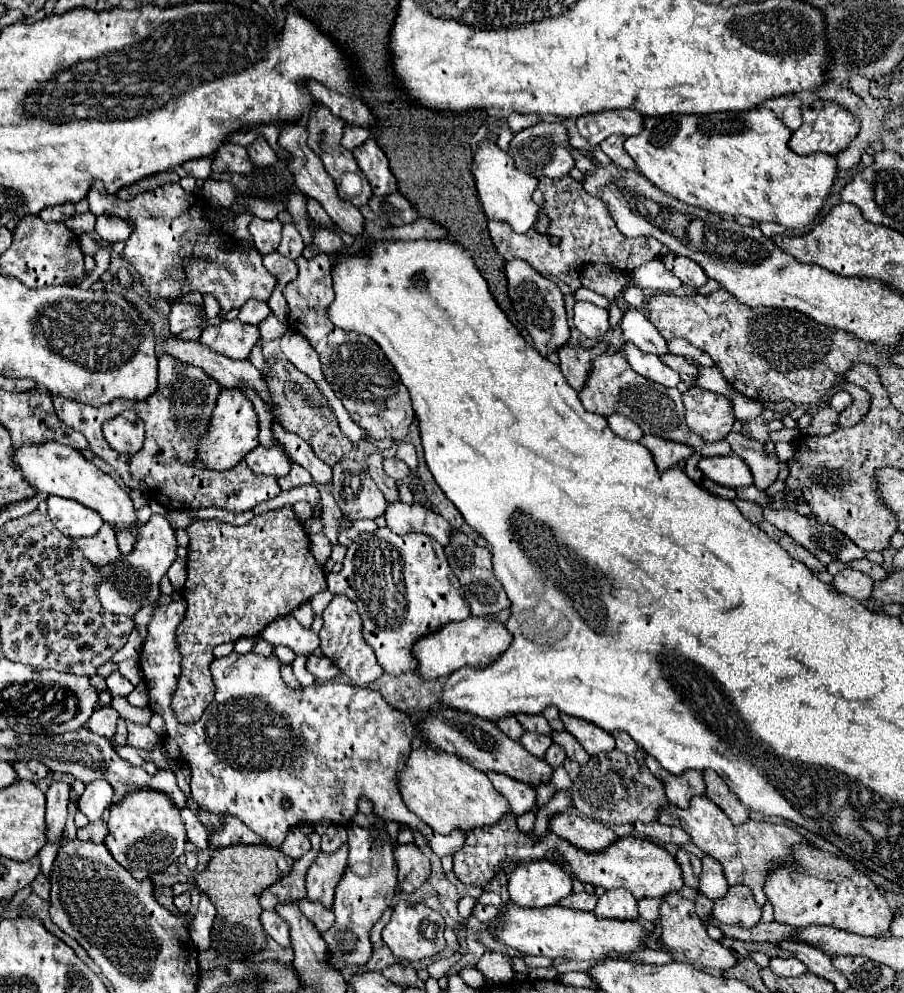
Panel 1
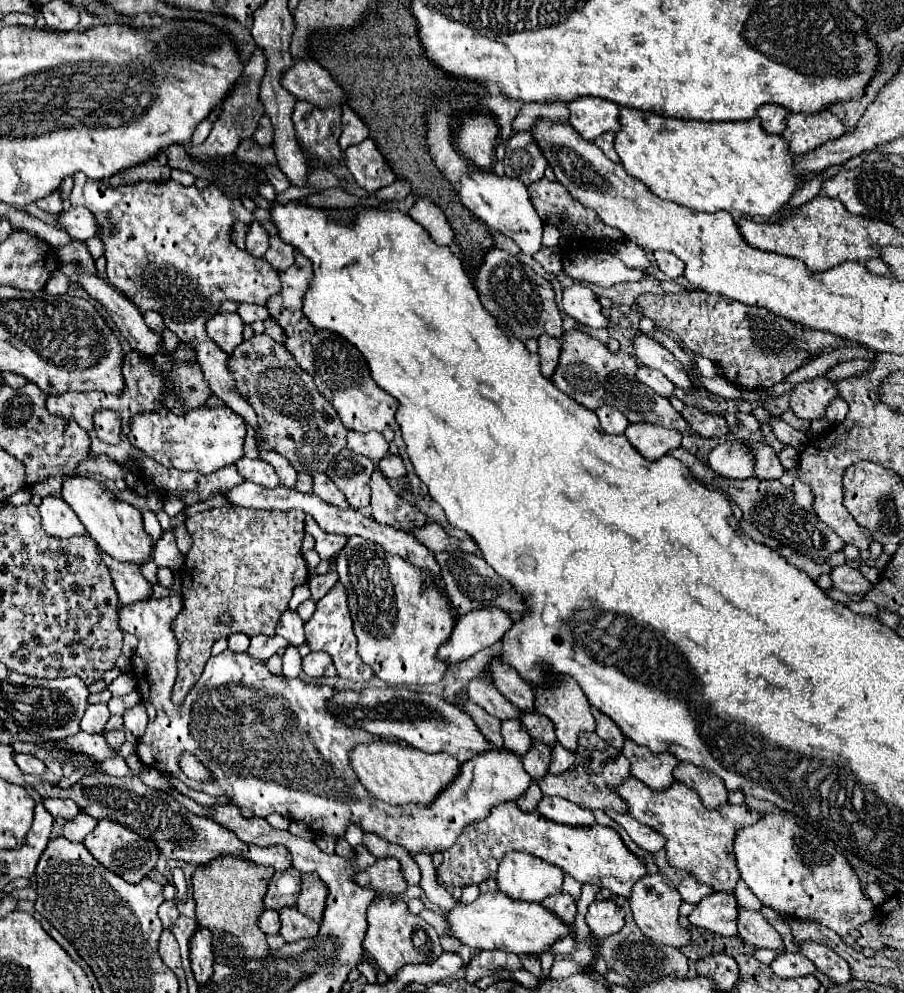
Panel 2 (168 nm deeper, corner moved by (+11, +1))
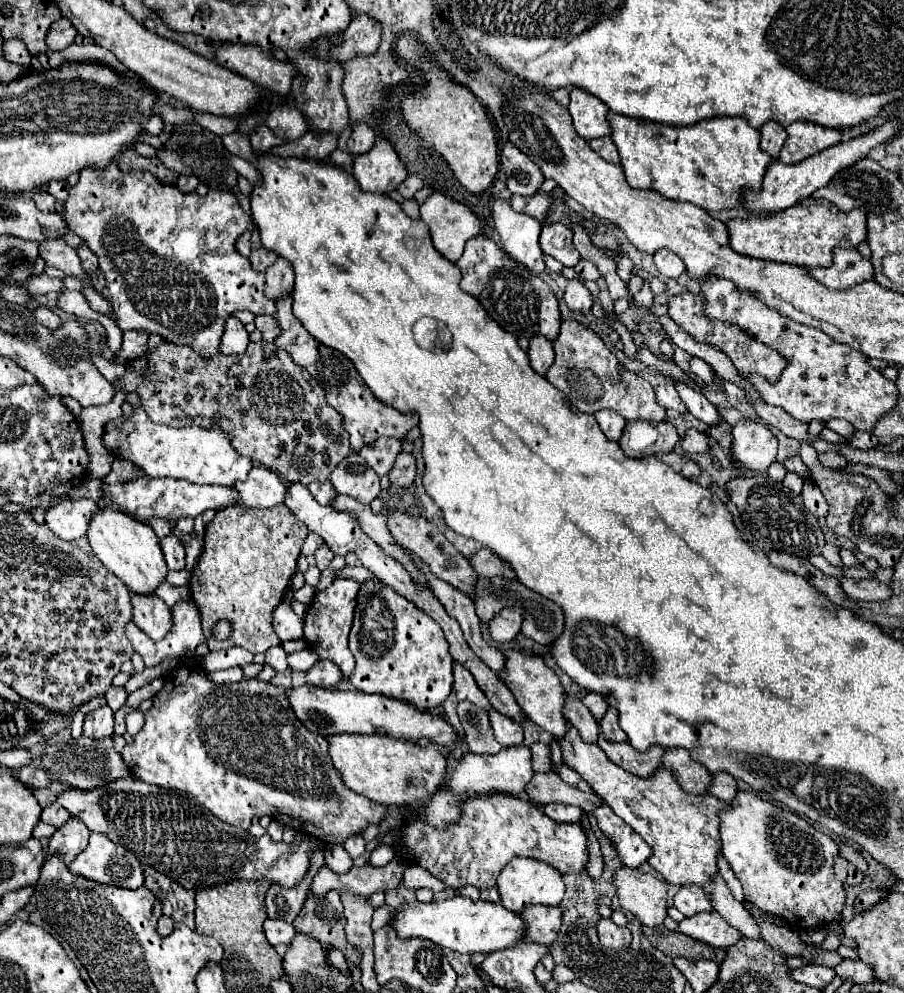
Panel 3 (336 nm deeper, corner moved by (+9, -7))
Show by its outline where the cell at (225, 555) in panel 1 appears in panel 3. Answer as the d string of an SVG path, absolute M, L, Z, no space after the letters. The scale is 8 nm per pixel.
M279 504L279 506L267 508L267 510L261 510L261 508L243 508L243 506L241 506L241 508L235 508L235 506L231 506L231 508L225 508L225 510L219 510L219 512L215 514L215 518L213 518L205 528L207 528L207 530L205 530L205 536L203 536L203 552L201 552L199 562L197 562L195 570L191 572L191 580L189 580L191 600L195 602L195 606L197 606L199 614L201 614L201 626L203 626L205 636L207 636L207 638L211 636L211 628L213 628L213 624L215 624L217 620L227 618L227 620L233 622L233 628L235 628L235 630L233 630L233 636L231 636L227 642L215 642L215 640L211 640L211 644L217 644L217 650L225 650L225 648L231 648L231 646L241 646L241 648L249 650L251 654L259 654L259 652L263 654L267 648L279 646L281 640L279 640L279 636L277 636L275 630L273 630L273 610L275 610L275 608L279 606L279 602L283 600L285 590L289 588L289 582L291 582L291 578L293 578L295 572L297 572L297 558L299 558L301 546L303 546L303 542L305 542L305 538L307 538L307 526L303 526L303 522L299 522L299 520L287 510L285 504Z

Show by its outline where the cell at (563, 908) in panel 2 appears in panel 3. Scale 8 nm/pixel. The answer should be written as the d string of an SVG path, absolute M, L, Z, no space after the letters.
M537 904L529 906L529 910L523 910L521 918L527 922L527 942L551 944L563 924L563 910L559 906Z

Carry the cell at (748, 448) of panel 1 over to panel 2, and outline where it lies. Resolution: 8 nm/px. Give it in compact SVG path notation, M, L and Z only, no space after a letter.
M749 442L755 450L755 476L763 476L767 480L775 480L775 478L781 478L783 476L783 466L779 464L777 460L777 454L773 452L771 446L767 444L755 444L755 442Z

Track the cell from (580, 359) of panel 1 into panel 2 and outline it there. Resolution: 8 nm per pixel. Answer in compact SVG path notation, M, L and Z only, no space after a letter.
M541 334L537 338L539 342L539 358L541 358L541 374L551 378L555 372L555 366L559 362L559 340L551 338L547 334Z

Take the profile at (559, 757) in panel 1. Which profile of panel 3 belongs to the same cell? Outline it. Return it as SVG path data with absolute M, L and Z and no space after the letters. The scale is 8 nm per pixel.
M533 744L533 770L535 772L551 772L551 752L547 744Z

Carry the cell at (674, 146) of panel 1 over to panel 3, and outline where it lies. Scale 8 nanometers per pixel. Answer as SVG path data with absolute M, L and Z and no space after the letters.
M615 112L607 116L611 124L611 140L615 142L621 166L625 170L627 182L639 190L653 190L661 196L677 202L691 202L707 212L719 210L737 210L745 206L745 192L761 190L761 182L767 166L773 162L773 156L759 148L759 130L751 128L743 118L711 118L693 126L667 126L655 122L643 122L635 118L627 118Z

